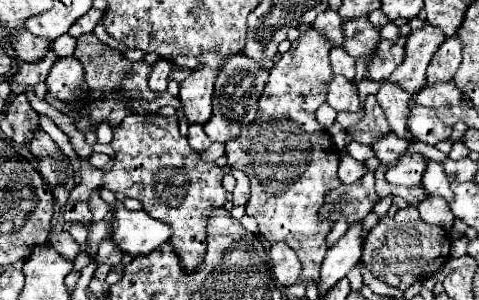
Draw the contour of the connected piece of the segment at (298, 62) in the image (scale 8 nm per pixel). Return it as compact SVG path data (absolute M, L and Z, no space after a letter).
M314 29L302 33L296 41L292 41L292 47L282 53L280 61L270 71L268 85L264 87L264 93L258 101L256 127L242 129L236 139L230 139L226 143L228 165L242 171L252 183L252 197L246 203L246 213L258 221L258 231L266 241L284 241L298 253L298 259L302 263L300 281L318 281L320 277L320 265L326 255L326 235L332 229L332 223L320 221L318 211L324 203L324 195L340 185L340 179L336 175L338 149L334 149L332 137L314 119L314 111L324 103L324 83L328 83L332 75L328 59L330 49L332 45Z

